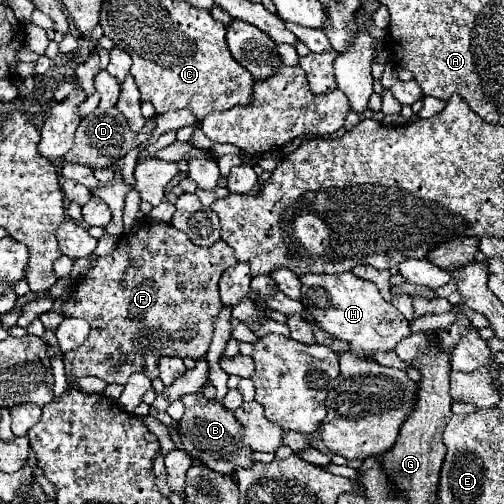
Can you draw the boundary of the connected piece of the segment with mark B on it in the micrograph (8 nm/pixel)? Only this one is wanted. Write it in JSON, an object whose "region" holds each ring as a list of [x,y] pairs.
{"region":[[[203,394],[181,396],[181,402],[185,404],[185,414],[179,422],[181,440],[183,440],[183,450],[191,458],[203,462],[207,468],[221,474],[233,474],[237,468],[249,468],[253,464],[251,460],[253,452],[241,442],[241,426],[231,410],[223,408],[217,400],[207,400]]]}

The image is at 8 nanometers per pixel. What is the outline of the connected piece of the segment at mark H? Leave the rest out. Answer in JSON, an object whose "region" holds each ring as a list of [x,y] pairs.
{"region":[[[353,272],[341,274],[309,274],[299,278],[305,308],[311,310],[317,324],[335,338],[341,338],[351,344],[351,352],[357,356],[369,356],[377,350],[393,350],[405,336],[411,334],[407,318],[387,302],[377,286],[369,280],[357,278]]]}

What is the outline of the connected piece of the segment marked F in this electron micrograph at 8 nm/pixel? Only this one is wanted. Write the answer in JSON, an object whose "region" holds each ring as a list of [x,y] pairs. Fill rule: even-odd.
{"region":[[[141,220],[131,232],[123,232],[119,236],[119,244],[109,256],[99,258],[95,266],[85,276],[81,276],[71,298],[61,308],[65,318],[83,318],[91,326],[87,340],[79,348],[65,354],[65,374],[75,380],[83,376],[97,376],[105,382],[125,386],[127,378],[135,372],[143,372],[151,380],[159,378],[157,360],[161,356],[179,356],[193,360],[203,358],[213,338],[215,318],[223,306],[217,282],[221,274],[235,262],[237,260],[231,248],[223,240],[217,240],[213,246],[201,248],[171,224]]]}

